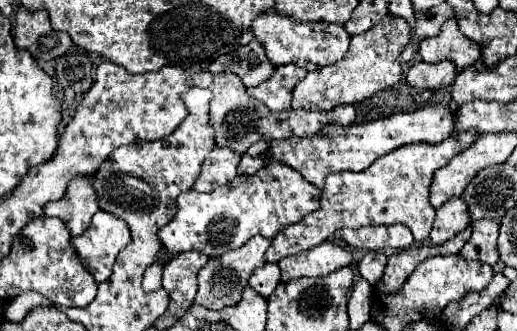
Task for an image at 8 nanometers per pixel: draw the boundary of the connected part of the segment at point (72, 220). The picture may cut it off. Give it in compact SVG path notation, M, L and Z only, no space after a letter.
M78 177L68 185L68 193L54 203L44 207L44 213L64 221L72 237L82 235L92 221L92 215L98 211L96 195L90 177Z

